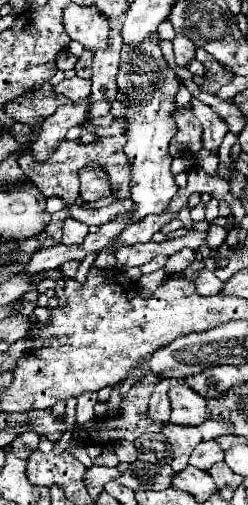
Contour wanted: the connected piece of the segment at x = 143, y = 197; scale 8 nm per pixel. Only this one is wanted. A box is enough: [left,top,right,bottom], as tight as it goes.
[27,34,181,274]

